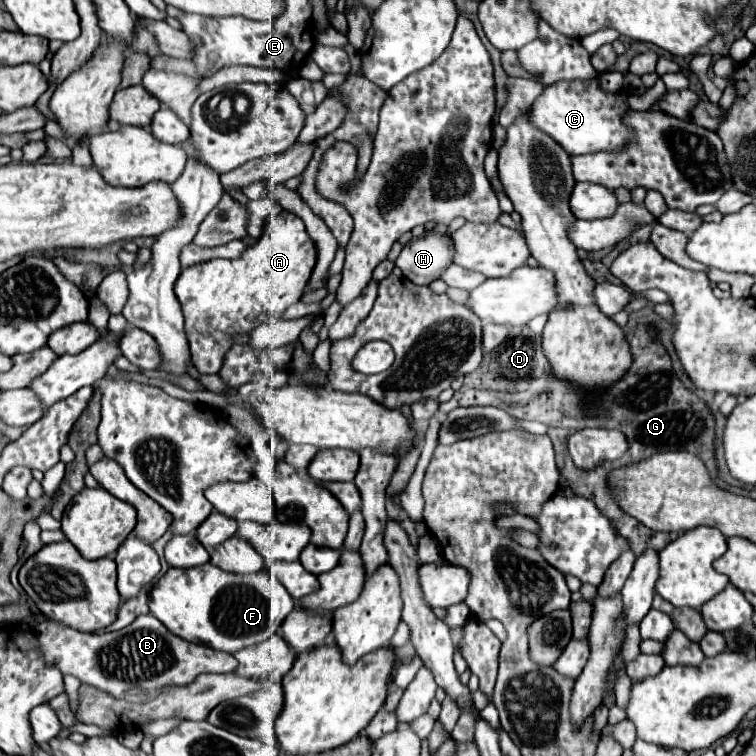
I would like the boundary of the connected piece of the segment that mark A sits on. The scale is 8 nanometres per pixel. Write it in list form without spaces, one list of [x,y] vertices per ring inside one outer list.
[[[283,210],[280,215],[266,219],[262,237],[254,245],[246,247],[238,259],[210,259],[184,269],[174,285],[174,291],[184,311],[184,331],[190,343],[194,367],[200,373],[218,373],[226,351],[232,347],[232,335],[250,333],[254,327],[264,323],[268,315],[276,313],[280,317],[286,307],[298,303],[316,265],[316,257],[316,245],[304,227],[304,221],[294,213]]]

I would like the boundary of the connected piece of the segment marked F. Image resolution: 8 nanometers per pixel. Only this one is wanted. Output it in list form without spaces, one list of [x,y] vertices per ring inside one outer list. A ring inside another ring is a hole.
[[[212,563],[188,569],[170,567],[152,587],[148,603],[150,611],[174,635],[226,653],[236,653],[248,645],[266,641],[294,609],[294,599],[268,569],[256,575],[238,575],[222,571]]]

